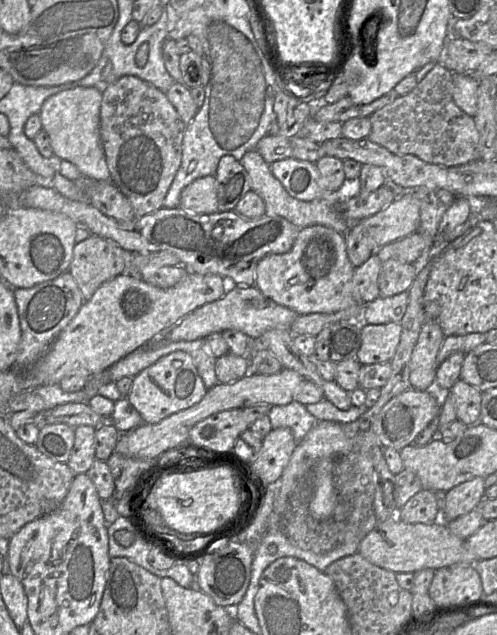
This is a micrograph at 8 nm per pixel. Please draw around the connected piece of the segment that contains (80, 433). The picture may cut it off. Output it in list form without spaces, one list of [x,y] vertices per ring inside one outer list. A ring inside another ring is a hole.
[[[80,425],[75,427],[75,441],[66,462],[76,474],[86,473],[92,466],[95,457],[95,430],[97,427]]]

